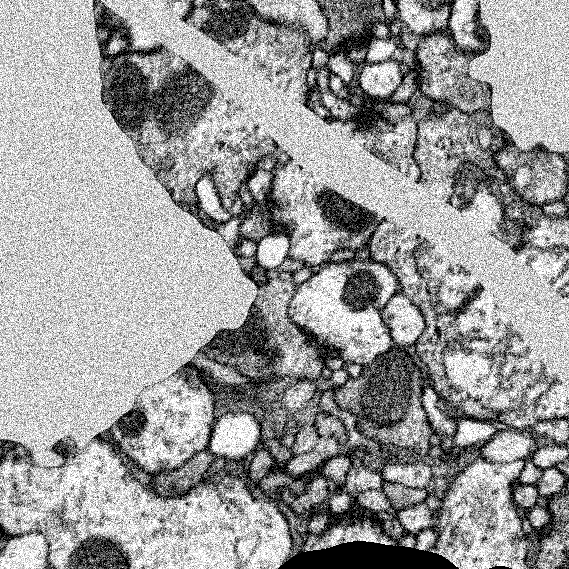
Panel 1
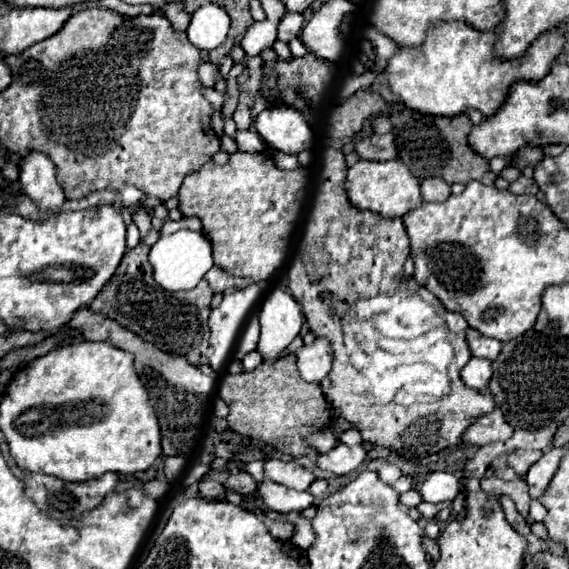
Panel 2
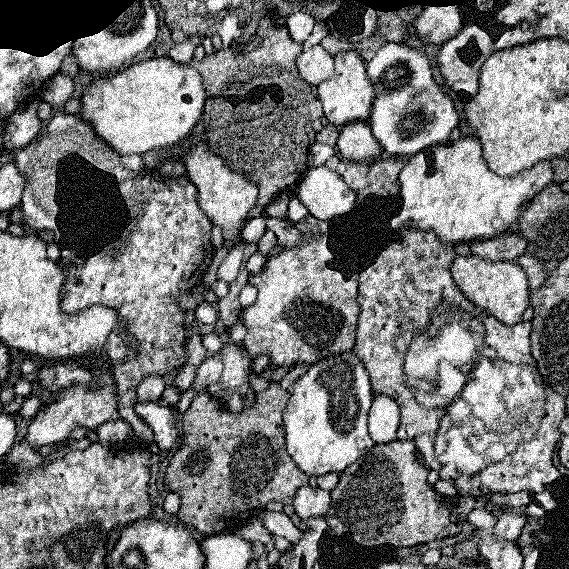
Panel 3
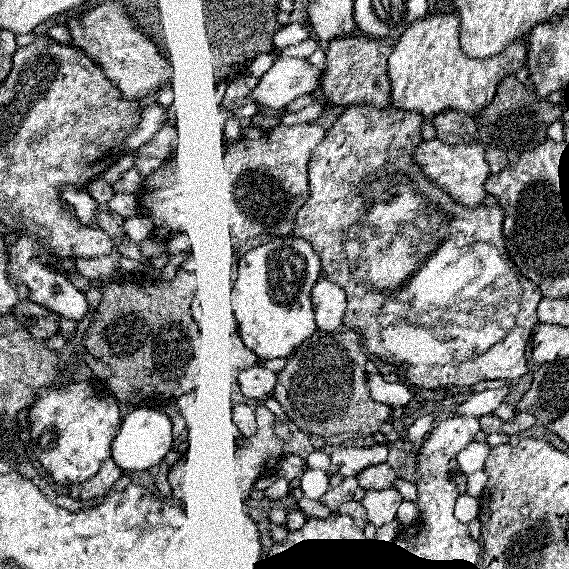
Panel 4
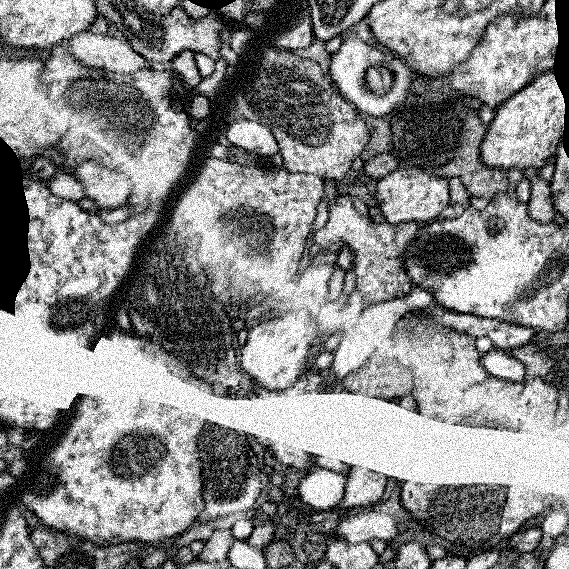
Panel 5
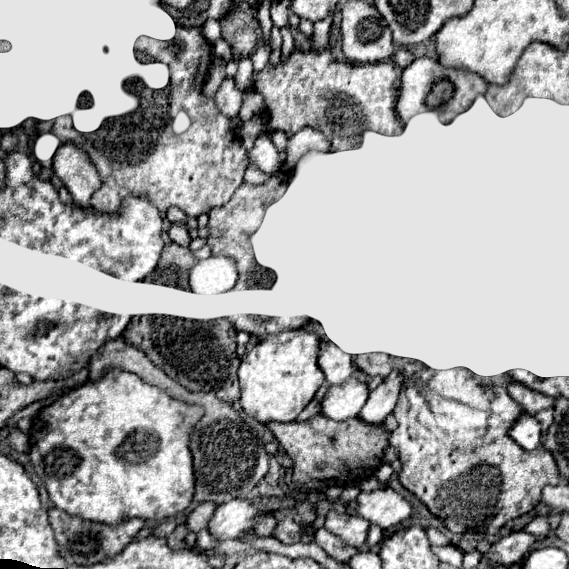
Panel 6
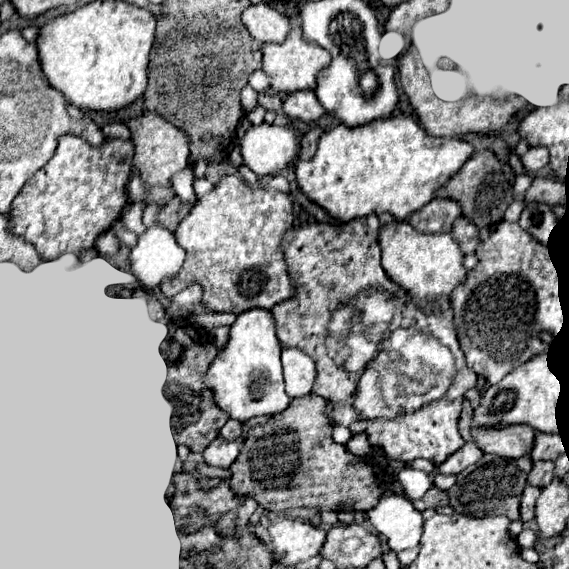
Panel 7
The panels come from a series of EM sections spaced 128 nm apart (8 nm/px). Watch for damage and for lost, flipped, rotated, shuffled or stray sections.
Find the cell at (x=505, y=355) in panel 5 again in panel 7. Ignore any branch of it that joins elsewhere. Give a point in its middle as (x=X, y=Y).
(x=512, y=442)

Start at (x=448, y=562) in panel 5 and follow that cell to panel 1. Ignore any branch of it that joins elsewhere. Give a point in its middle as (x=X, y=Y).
(x=547, y=457)

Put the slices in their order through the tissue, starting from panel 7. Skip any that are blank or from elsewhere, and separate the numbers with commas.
7, 3, 4, 1, 2, 6, 5

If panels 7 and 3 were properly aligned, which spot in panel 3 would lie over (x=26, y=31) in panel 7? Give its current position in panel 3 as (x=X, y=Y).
(x=85, y=99)

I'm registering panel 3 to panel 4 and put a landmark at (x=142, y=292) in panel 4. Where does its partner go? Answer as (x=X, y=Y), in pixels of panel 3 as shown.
(x=224, y=408)

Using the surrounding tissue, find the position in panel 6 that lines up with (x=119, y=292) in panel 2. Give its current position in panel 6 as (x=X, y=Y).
(x=149, y=336)

